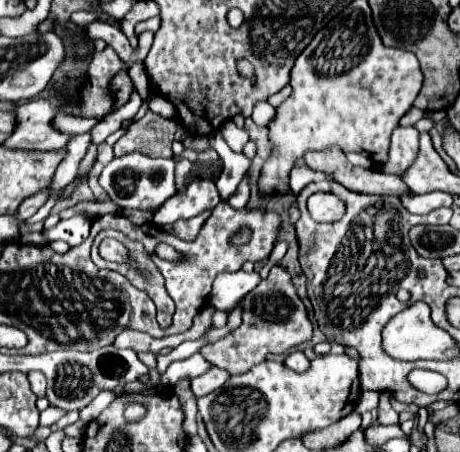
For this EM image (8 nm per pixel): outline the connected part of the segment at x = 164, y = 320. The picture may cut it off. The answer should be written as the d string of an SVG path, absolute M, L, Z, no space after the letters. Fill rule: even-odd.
M102 230L94 238L94 244L92 244L92 262L96 262L96 266L100 266L100 268L112 268L112 270L120 272L122 276L126 276L132 286L136 286L138 290L144 290L154 300L154 304L158 308L158 324L162 328L168 328L172 324L172 316L174 316L174 310L176 310L174 300L166 292L164 278L162 278L160 270L154 266L154 262L150 260L148 252L144 250L144 246L140 242L132 242L116 230ZM106 236L112 236L126 246L130 262L116 264L116 262L106 262L98 256L98 242Z

